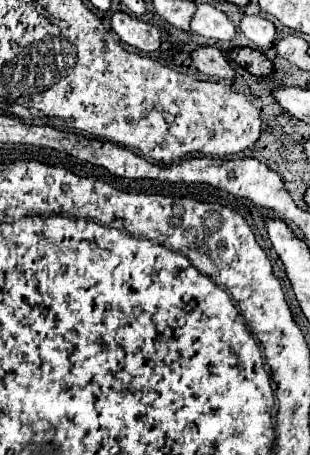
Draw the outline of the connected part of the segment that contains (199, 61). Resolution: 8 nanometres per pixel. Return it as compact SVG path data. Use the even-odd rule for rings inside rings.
M205 46L205 48L195 50L193 62L197 70L207 76L217 76L217 78L227 78L227 80L235 78L235 70L231 68L231 64L225 60L225 56L217 48Z

